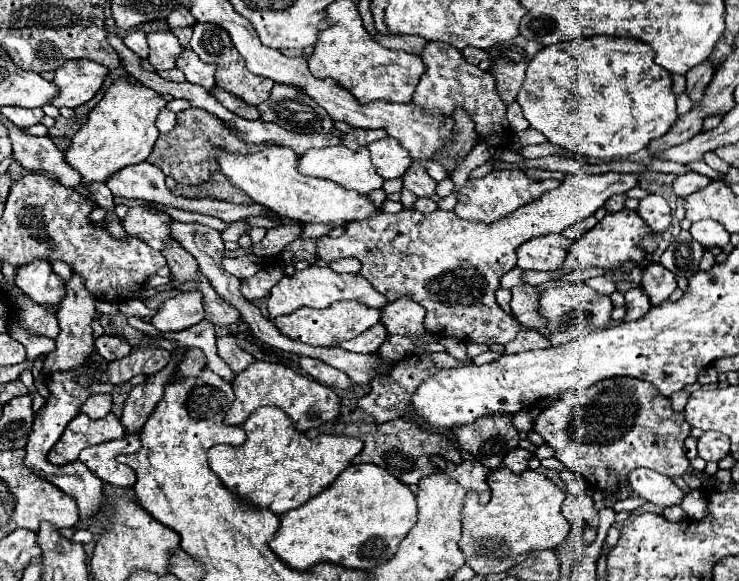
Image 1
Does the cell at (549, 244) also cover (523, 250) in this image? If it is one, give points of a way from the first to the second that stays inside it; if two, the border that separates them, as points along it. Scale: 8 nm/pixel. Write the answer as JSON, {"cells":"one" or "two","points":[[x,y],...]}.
{"cells":"one","points":[[536,248]]}

